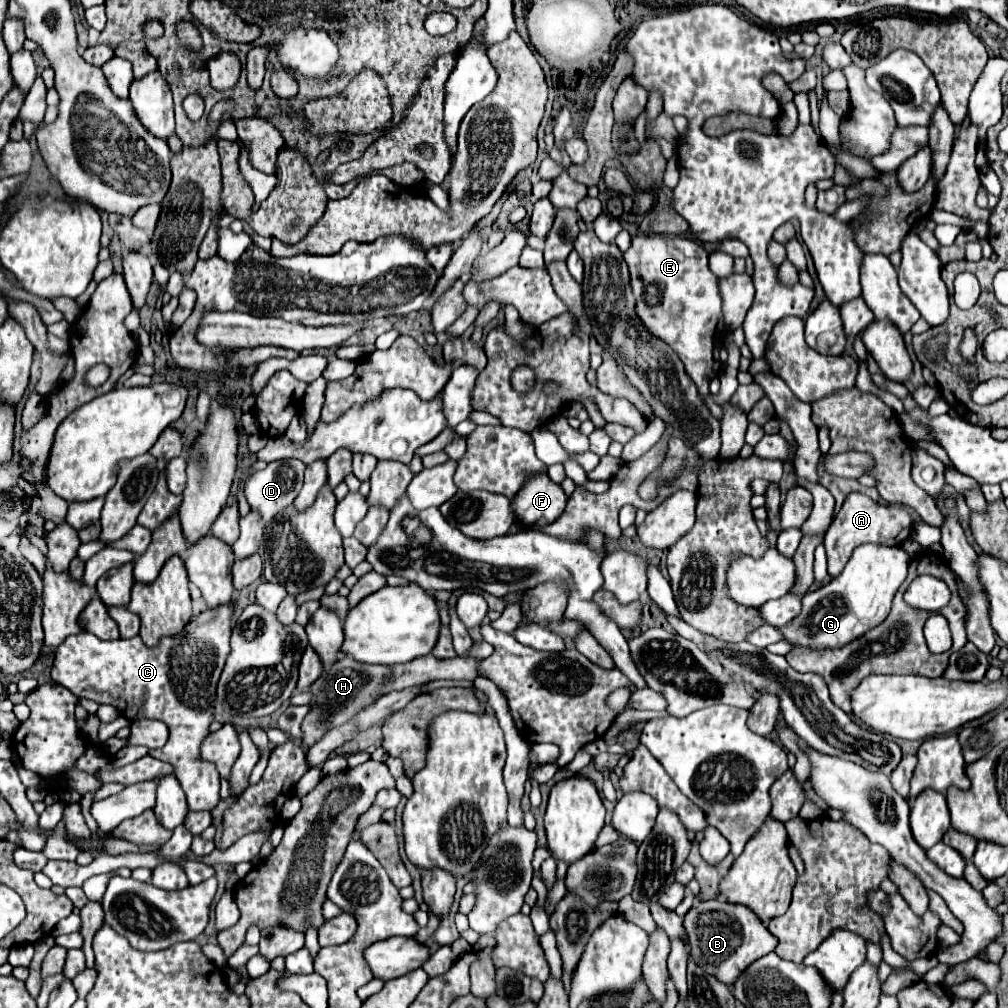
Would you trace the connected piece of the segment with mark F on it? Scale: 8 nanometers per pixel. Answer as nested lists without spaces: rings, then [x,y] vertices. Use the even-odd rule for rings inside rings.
[[[547,472],[531,474],[519,494],[513,498],[513,510],[523,526],[539,528],[555,522],[567,504],[563,488],[553,482]]]

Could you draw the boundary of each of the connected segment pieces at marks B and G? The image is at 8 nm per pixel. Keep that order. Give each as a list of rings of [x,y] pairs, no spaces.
[[[719,898],[693,904],[693,908],[683,918],[683,926],[689,936],[693,960],[703,966],[707,974],[713,974],[727,986],[731,986],[751,962],[773,952],[779,942],[775,936],[771,936],[767,926],[759,922],[757,914],[751,914],[751,908]]]
[[[861,544],[853,550],[845,570],[829,584],[803,596],[803,610],[787,626],[779,628],[783,638],[793,646],[813,650],[847,646],[883,622],[891,610],[897,588],[907,578],[909,554],[899,546]]]

